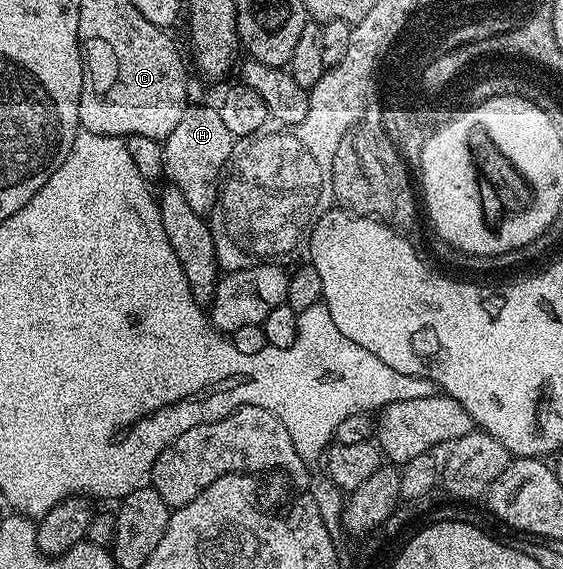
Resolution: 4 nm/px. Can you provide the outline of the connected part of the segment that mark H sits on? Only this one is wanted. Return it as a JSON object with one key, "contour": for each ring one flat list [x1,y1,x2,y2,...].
{"contour":[[188,106,184,110,182,121,178,121,177,127,174,128,174,133,166,136,162,142,164,145,164,175,167,178,172,178,169,179,171,186,182,189,182,193,186,197,190,209,194,209,194,213,207,216,212,208,216,206,216,197,220,193,222,176,227,168,228,158,232,152,234,142,230,129,226,129,226,124,222,121,219,110,215,106]]}

